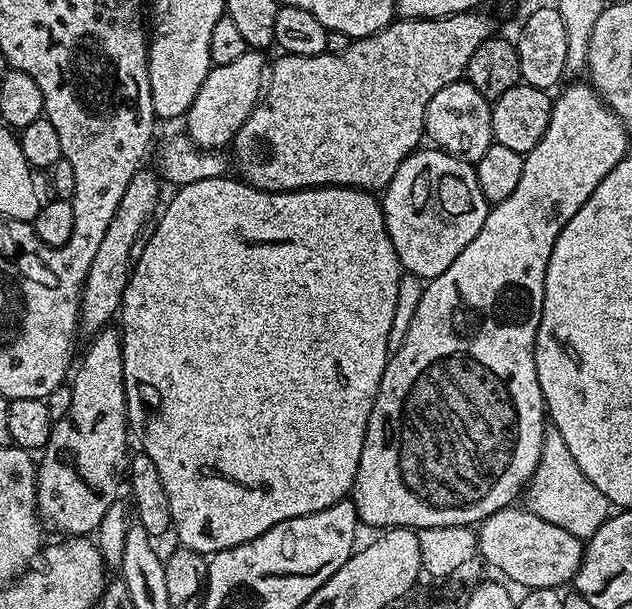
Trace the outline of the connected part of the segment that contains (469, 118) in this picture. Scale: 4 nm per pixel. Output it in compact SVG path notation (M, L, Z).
M463 79L448 83L448 87L440 87L436 95L428 103L426 112L426 132L425 136L430 137L435 146L451 153L453 157L458 157L462 161L477 163L480 155L488 151L490 145L495 144L492 135L492 111L491 102L476 87L472 87L470 82Z

